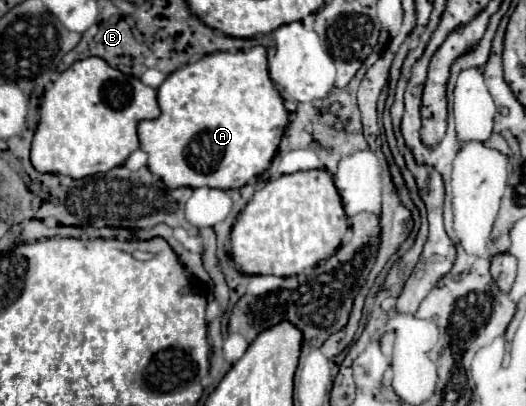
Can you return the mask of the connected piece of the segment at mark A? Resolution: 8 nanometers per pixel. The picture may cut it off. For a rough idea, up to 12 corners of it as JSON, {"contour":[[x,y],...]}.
{"contour":[[267,49],[211,53],[157,89],[147,167],[239,189],[289,111]]}

